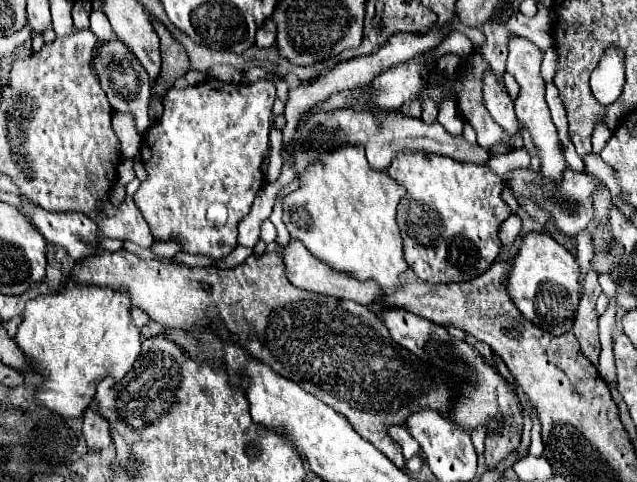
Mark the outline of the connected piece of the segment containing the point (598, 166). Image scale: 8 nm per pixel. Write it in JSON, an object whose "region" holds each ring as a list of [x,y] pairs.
{"region":[[[589,153],[583,161],[585,161],[585,171],[597,175],[597,177],[611,189],[611,193],[613,193],[613,203],[619,203],[619,201],[617,201],[617,191],[619,191],[619,189],[613,187],[613,185],[617,185],[617,179],[613,177],[613,171],[611,171],[599,157],[595,157],[593,153]]]}

